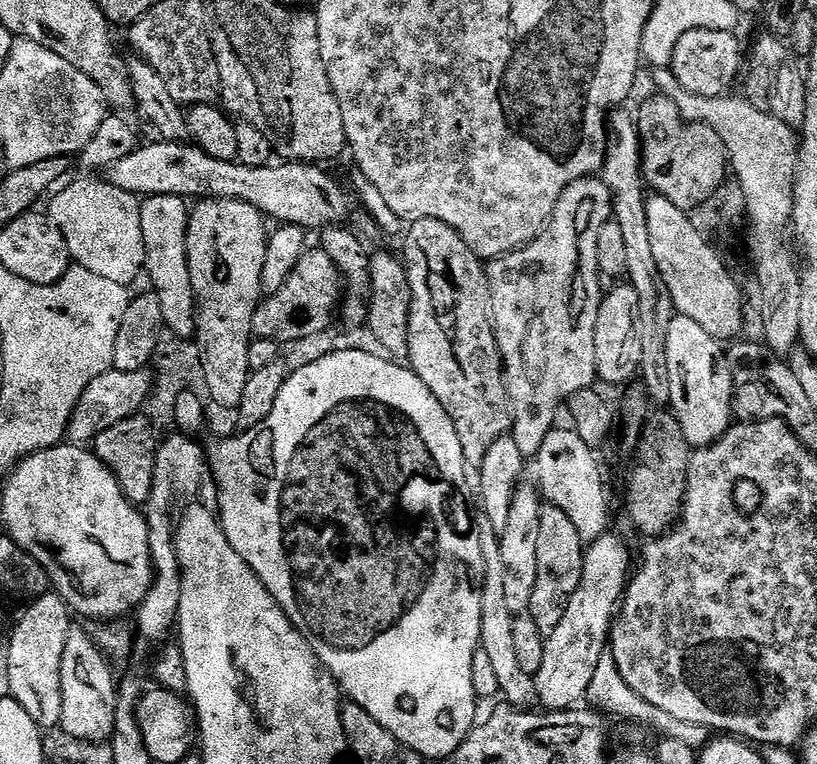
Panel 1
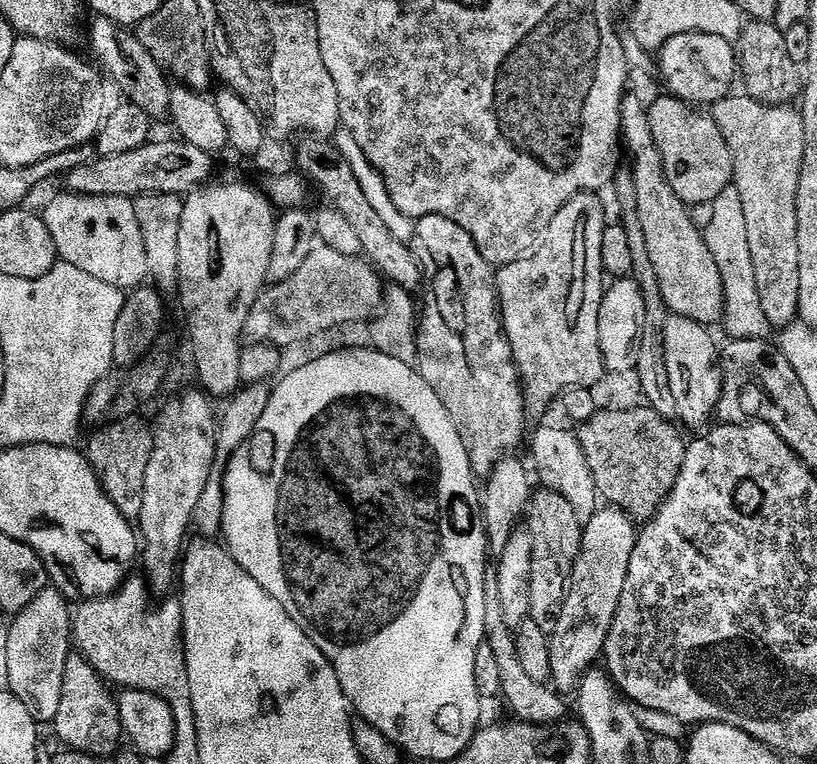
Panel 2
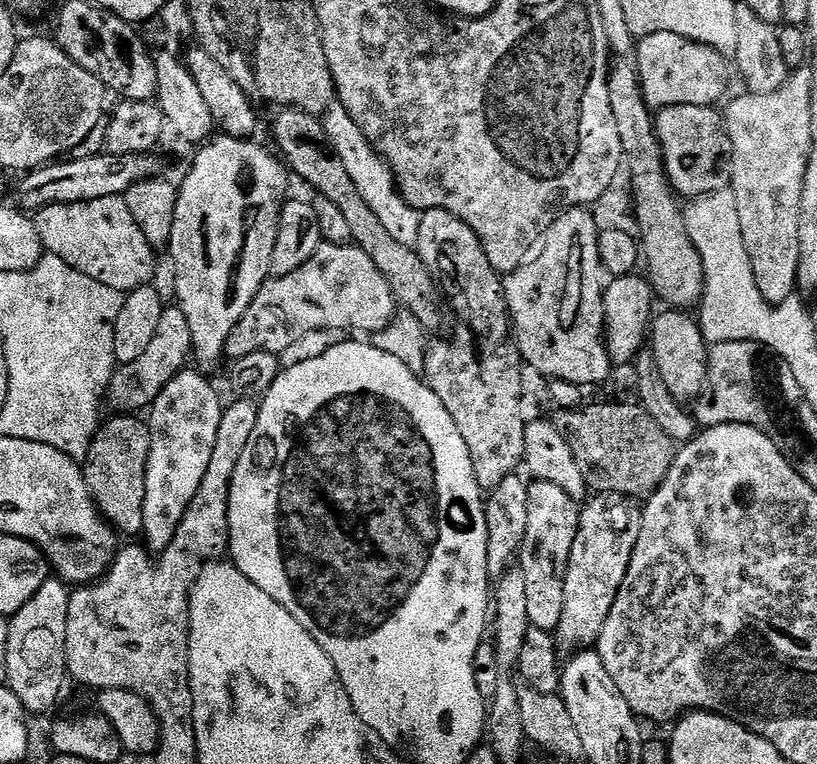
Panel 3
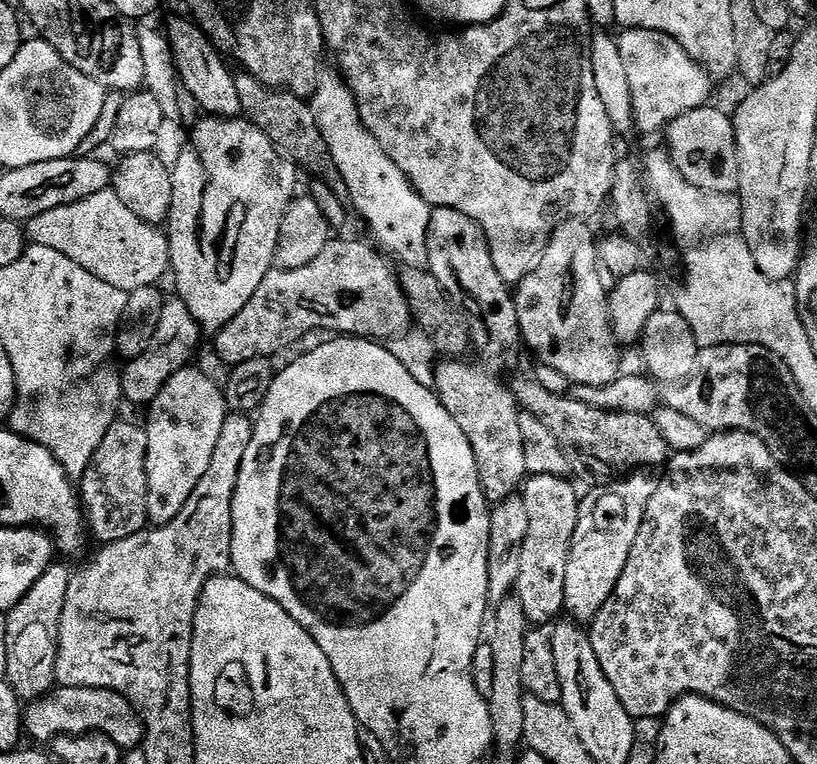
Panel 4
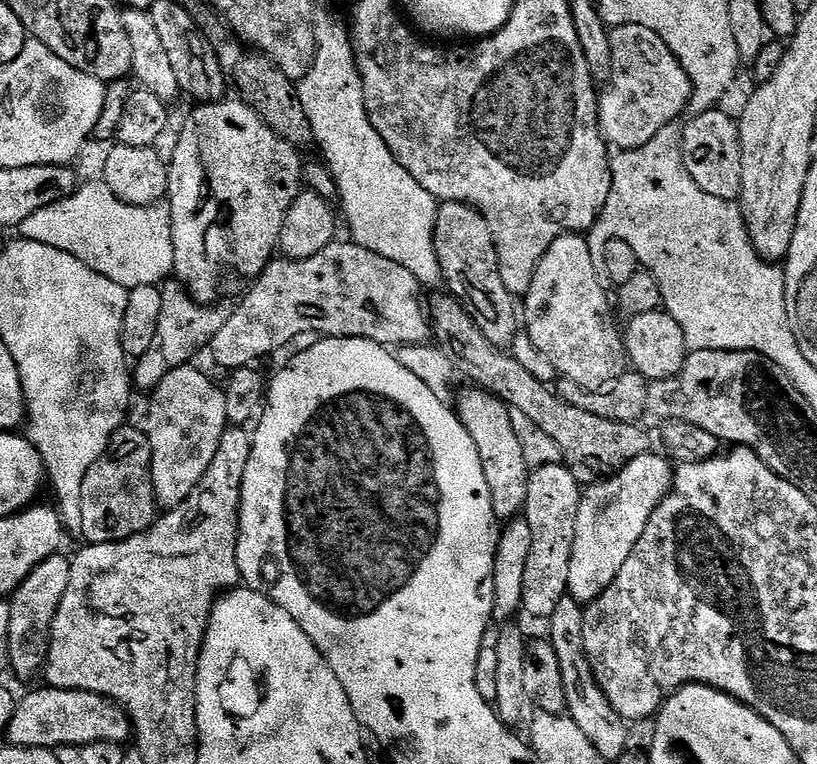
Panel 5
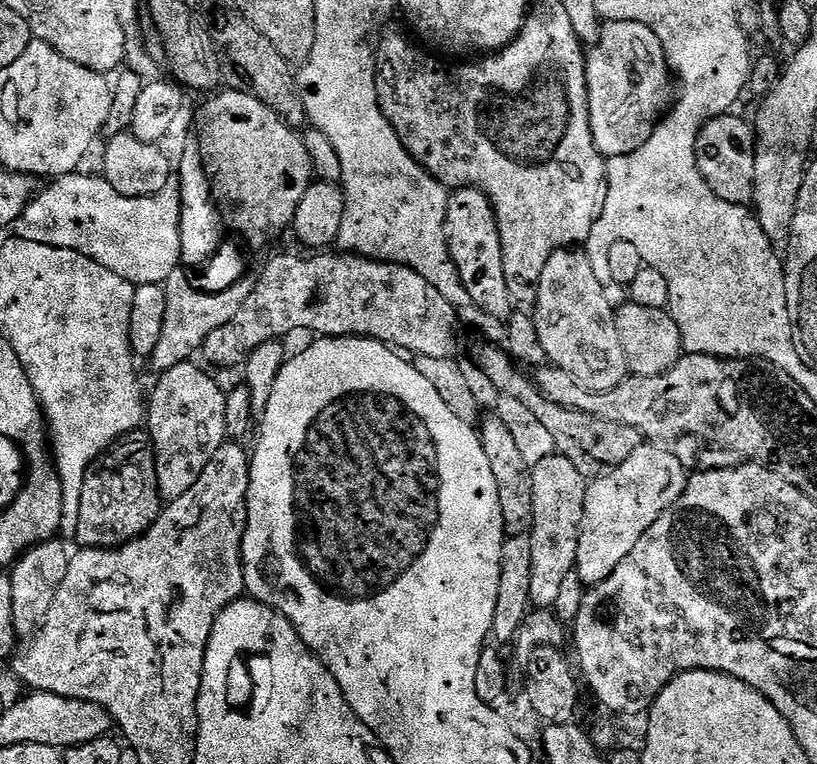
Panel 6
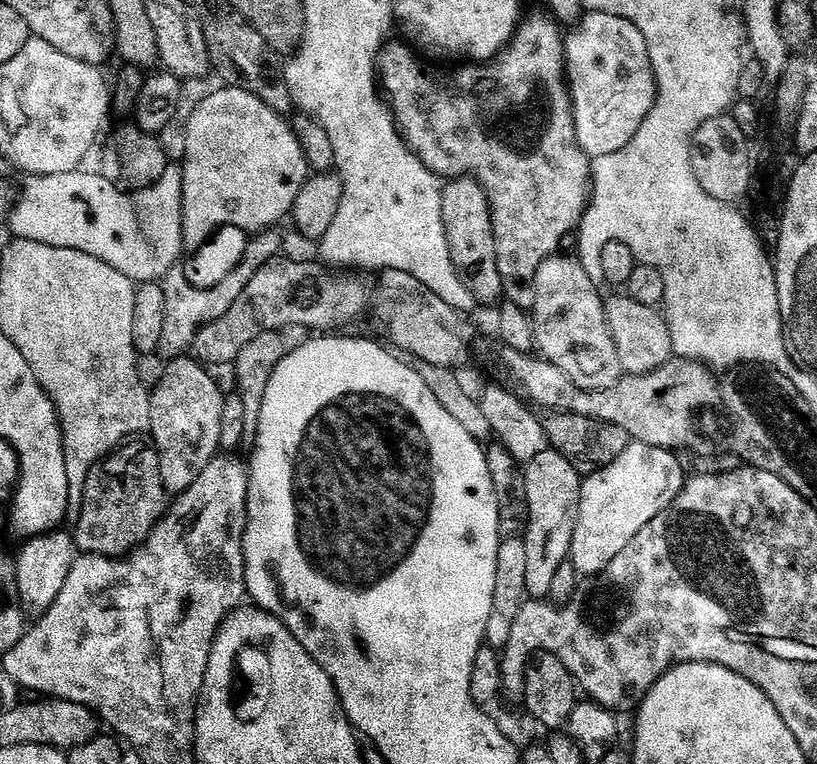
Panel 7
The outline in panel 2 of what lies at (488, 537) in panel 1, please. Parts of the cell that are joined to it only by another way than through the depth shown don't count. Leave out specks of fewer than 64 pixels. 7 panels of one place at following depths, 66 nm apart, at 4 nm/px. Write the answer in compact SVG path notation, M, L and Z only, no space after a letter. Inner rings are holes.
M494 574L488 575L484 580L484 593L486 594L484 635L490 650L494 650L495 661L498 662L498 675L502 678L500 683L502 700L508 703L509 710L516 715L513 717L521 724L559 725L567 717L564 715L570 712L569 705L567 708L564 705L565 697L553 691L548 684L534 682L522 671L522 666L518 663L518 646L515 635L510 634L510 630L502 618L502 602L498 602L498 578Z

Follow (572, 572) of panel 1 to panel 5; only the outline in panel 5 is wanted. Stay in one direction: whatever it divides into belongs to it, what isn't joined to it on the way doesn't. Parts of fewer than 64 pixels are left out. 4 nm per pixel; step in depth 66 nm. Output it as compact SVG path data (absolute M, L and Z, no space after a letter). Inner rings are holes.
M567 463L547 464L531 469L528 478L528 497L523 515L530 526L530 558L526 558L526 578L522 578L522 608L532 616L547 618L554 614L555 607L568 590L570 554L574 546L578 506L582 484L567 468Z

